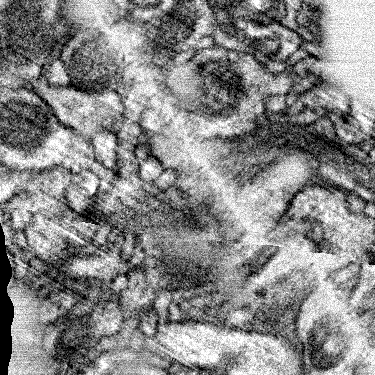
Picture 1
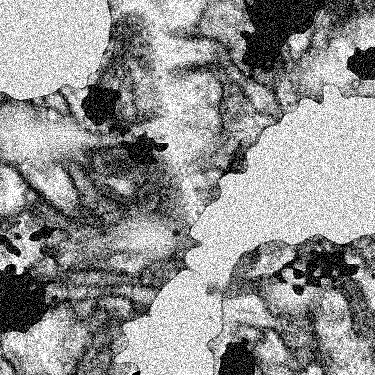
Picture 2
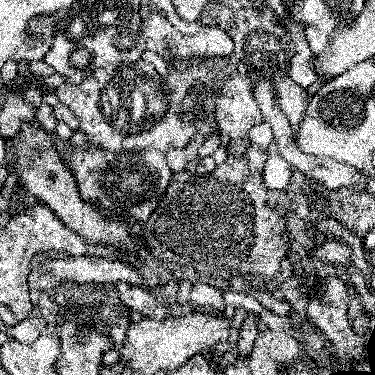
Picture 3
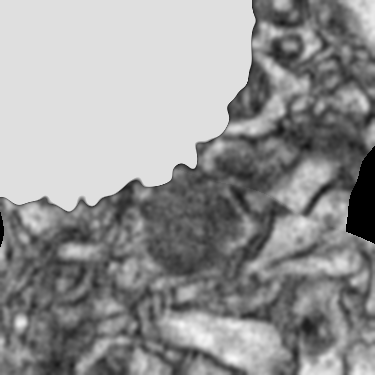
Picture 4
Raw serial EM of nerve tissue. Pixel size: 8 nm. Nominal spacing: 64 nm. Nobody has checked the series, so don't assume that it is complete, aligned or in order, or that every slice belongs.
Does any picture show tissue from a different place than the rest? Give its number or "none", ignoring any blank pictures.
none

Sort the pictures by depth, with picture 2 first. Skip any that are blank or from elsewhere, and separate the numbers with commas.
2, 3, 4, 1

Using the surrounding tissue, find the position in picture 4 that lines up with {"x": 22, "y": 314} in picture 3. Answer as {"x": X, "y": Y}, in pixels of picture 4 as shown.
{"x": 374, "y": 313}

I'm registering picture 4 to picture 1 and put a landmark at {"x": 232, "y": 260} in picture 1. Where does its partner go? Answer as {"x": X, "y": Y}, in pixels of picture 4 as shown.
{"x": 227, "y": 245}

